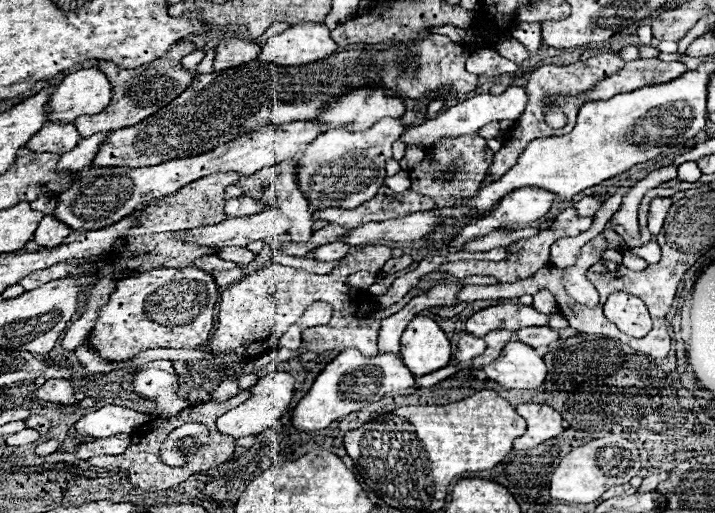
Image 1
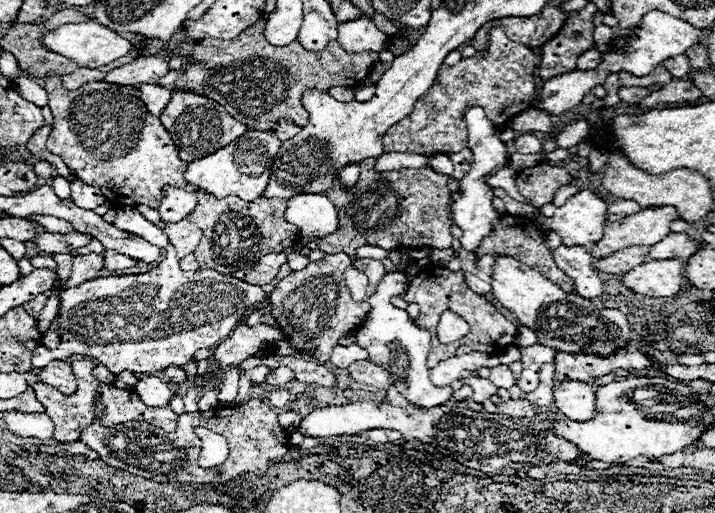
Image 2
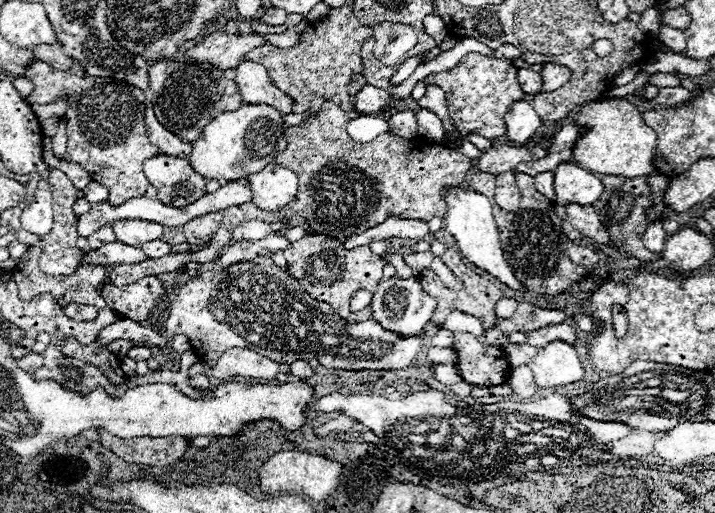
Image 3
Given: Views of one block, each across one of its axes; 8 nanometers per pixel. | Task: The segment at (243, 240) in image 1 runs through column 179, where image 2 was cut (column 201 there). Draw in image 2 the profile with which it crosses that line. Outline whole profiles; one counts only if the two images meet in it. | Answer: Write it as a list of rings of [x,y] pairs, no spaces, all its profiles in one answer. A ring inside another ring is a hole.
[[[182,220],[178,224],[166,224],[164,234],[168,236],[168,242],[174,246],[178,258],[192,254],[196,250],[196,246],[200,244],[200,238],[202,238],[202,230],[196,228],[188,220]]]

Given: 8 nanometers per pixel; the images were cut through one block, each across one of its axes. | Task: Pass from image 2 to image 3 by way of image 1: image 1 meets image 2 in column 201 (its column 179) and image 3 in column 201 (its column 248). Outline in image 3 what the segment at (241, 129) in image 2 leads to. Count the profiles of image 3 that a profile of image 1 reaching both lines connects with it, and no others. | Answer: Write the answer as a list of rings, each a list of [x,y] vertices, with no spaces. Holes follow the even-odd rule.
[[[178,52],[172,58],[166,58],[162,62],[154,62],[148,68],[150,88],[148,88],[148,100],[154,104],[154,114],[160,120],[160,124],[172,134],[194,142],[204,126],[220,112],[224,110],[236,110],[236,106],[242,106],[244,100],[240,96],[240,90],[234,80],[228,80],[224,76],[224,70],[208,64],[208,62],[196,62],[186,60],[182,52]]]

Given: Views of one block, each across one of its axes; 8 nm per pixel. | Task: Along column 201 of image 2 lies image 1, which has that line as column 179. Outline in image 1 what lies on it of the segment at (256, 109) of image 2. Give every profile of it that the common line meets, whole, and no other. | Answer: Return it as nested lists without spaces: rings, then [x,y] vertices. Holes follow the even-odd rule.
[[[180,40],[176,42],[168,54],[164,58],[158,58],[156,62],[148,64],[146,68],[134,68],[134,70],[124,70],[112,62],[106,62],[106,60],[100,60],[98,62],[98,68],[108,76],[108,80],[112,82],[114,86],[114,94],[112,94],[112,102],[106,110],[102,110],[100,114],[94,114],[94,116],[88,116],[88,114],[82,114],[80,118],[74,120],[78,132],[82,138],[88,138],[96,132],[114,132],[114,130],[120,130],[120,128],[126,128],[126,126],[134,126],[136,122],[142,122],[144,118],[148,118],[150,114],[158,112],[160,108],[164,108],[168,102],[172,102],[178,94],[184,92],[184,88],[192,82],[192,74],[180,64],[180,60],[194,52],[194,44],[192,42],[186,42],[186,40]]]

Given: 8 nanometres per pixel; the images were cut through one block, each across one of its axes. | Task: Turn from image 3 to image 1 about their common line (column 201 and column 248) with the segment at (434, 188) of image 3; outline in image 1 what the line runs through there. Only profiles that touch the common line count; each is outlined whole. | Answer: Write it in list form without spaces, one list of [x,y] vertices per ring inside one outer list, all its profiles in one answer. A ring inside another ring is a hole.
[[[222,248],[220,254],[218,254],[222,260],[230,260],[230,262],[236,262],[236,264],[250,264],[254,260],[254,254],[248,250],[248,248]]]

